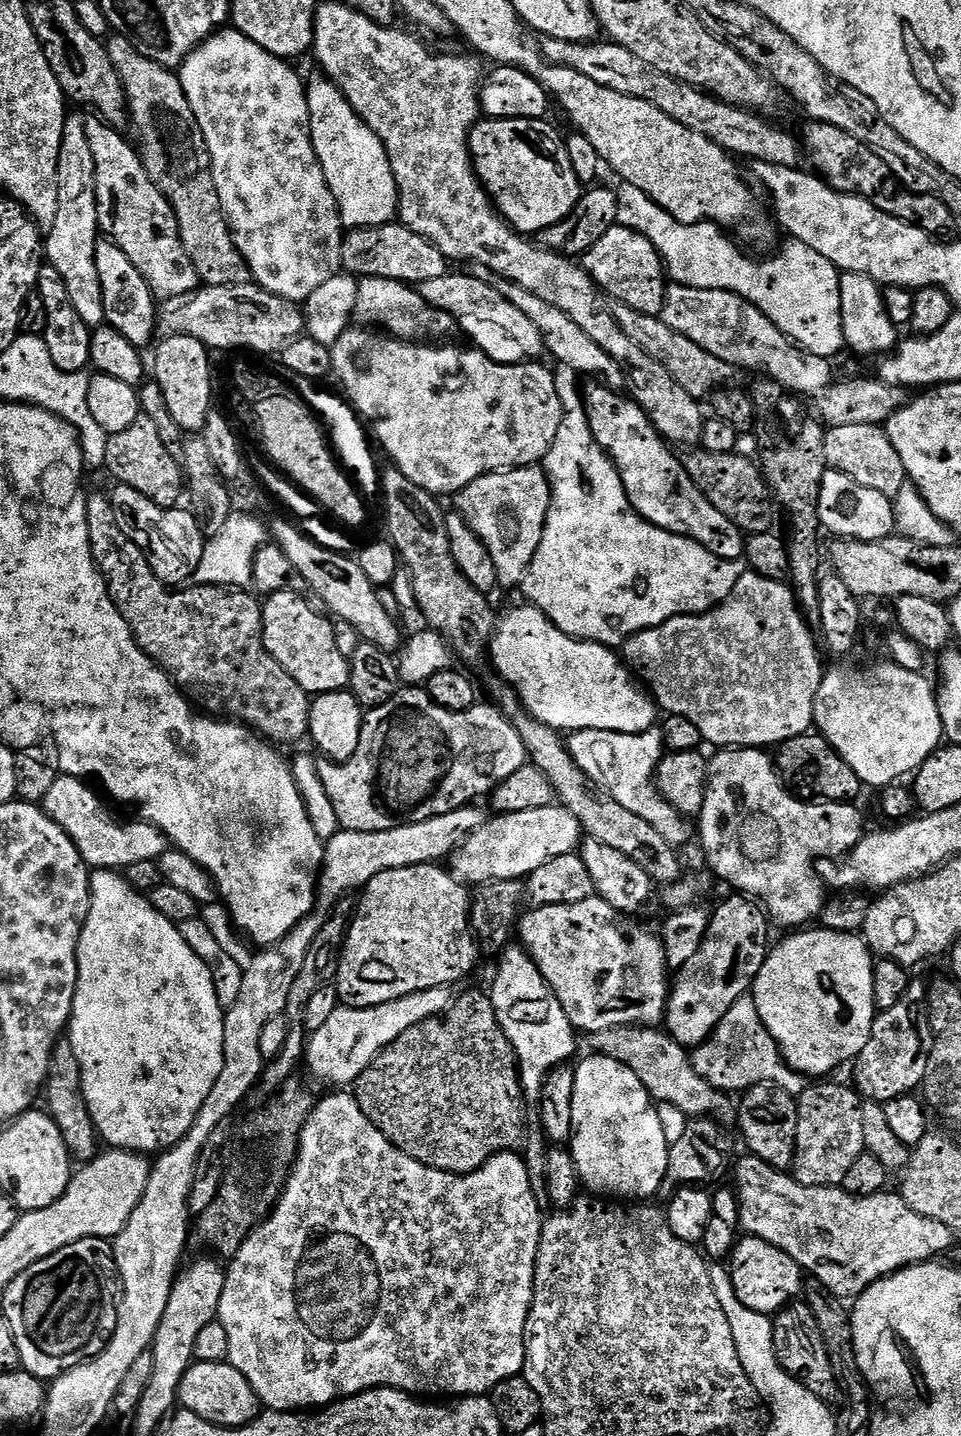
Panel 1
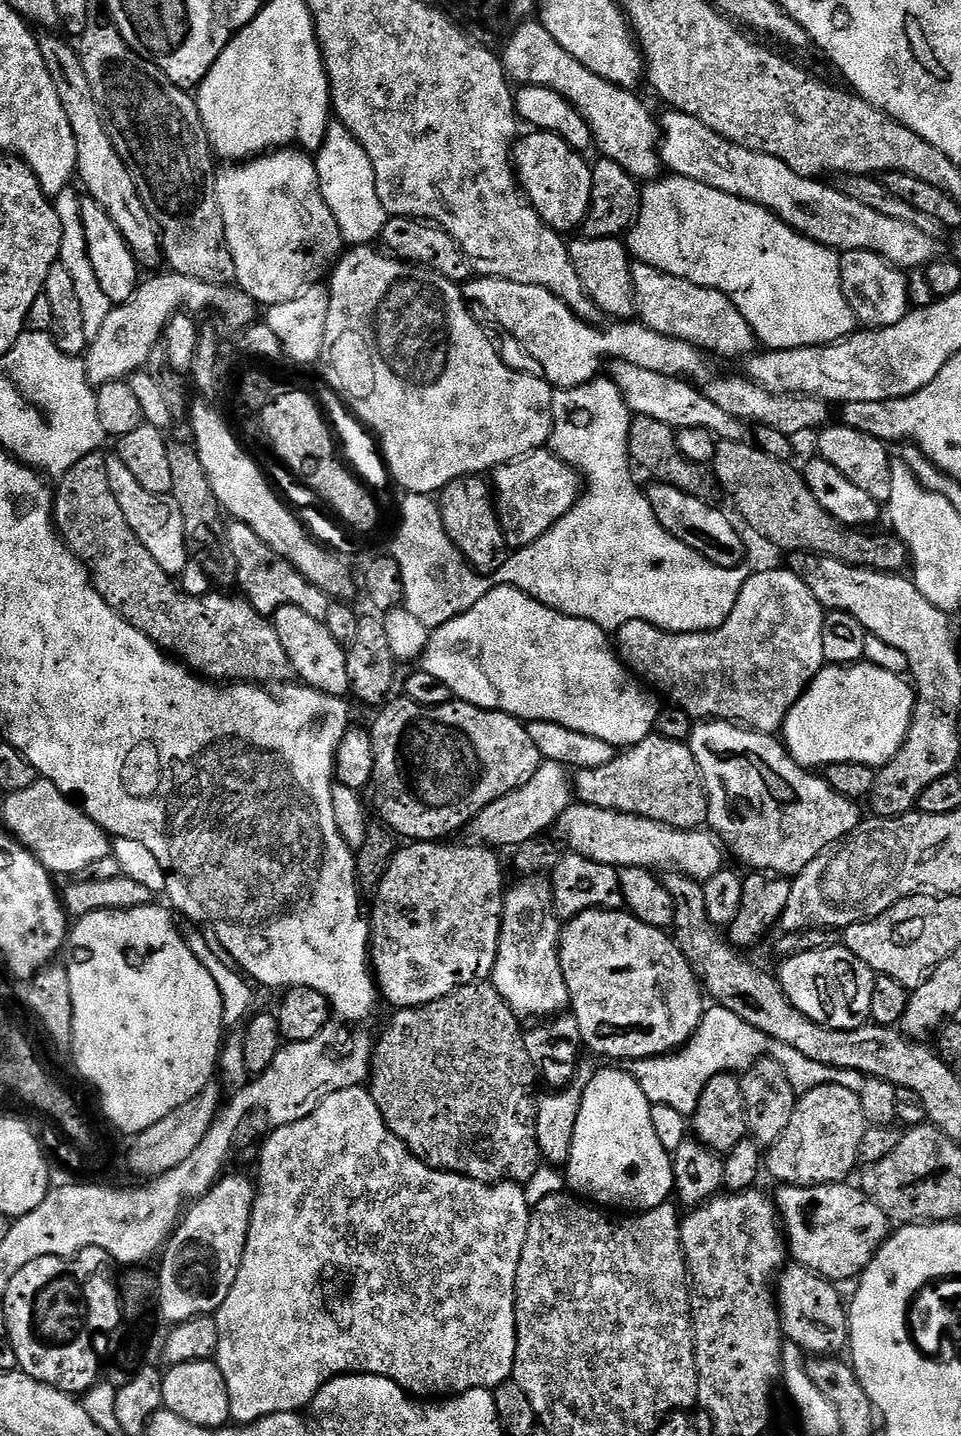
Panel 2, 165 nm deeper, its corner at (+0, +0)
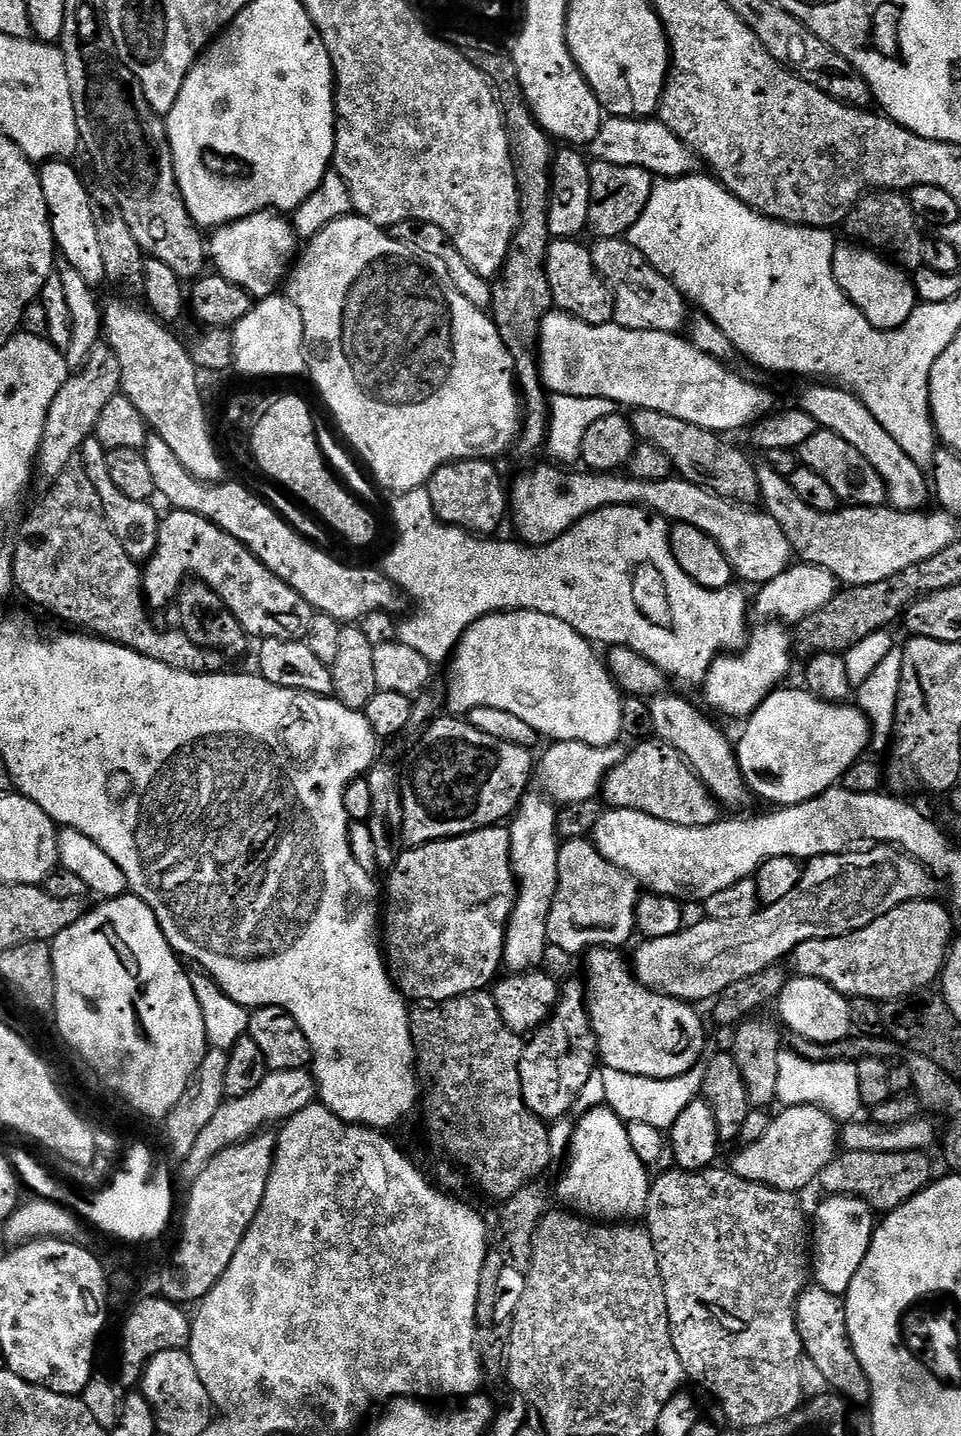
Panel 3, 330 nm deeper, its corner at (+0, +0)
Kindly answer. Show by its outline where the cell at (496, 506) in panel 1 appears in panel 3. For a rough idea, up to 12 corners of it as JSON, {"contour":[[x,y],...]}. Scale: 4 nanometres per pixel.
{"contour":[[563,472],[510,484],[525,545],[630,504],[710,534],[745,585],[794,563],[769,512],[683,478]]}

